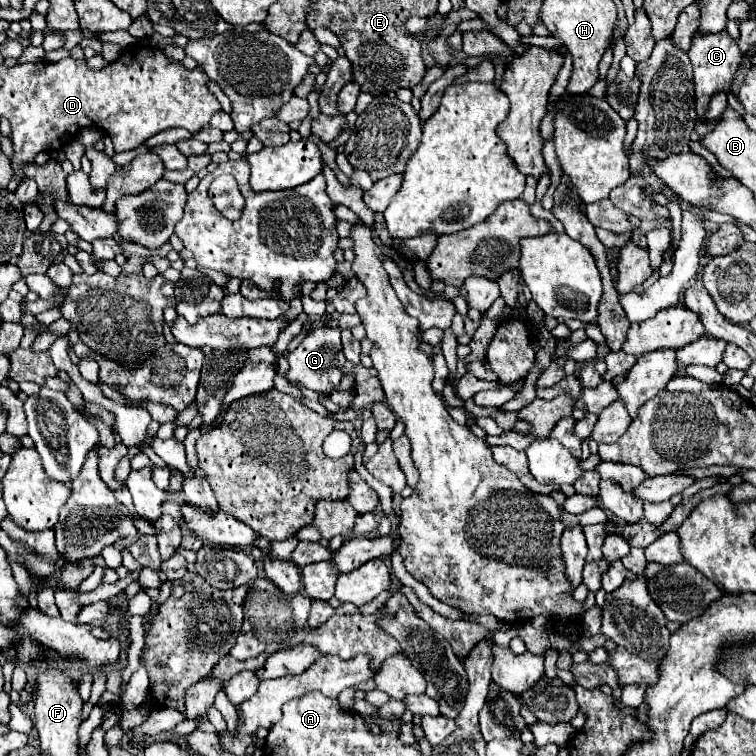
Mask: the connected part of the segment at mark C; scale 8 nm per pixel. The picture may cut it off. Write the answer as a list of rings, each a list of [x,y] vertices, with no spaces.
[[[695,30],[693,38],[691,38],[691,48],[689,48],[689,58],[693,64],[693,76],[695,76],[695,108],[699,118],[703,118],[707,104],[711,100],[713,94],[717,92],[729,92],[731,90],[731,80],[735,78],[735,72],[739,68],[739,64],[743,62],[743,52],[737,46],[737,40],[729,36],[727,30],[723,32],[699,32]]]

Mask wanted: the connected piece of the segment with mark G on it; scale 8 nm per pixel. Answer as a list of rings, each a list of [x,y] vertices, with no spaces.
[[[317,328],[307,334],[307,338],[289,352],[289,370],[285,372],[285,378],[293,384],[301,384],[309,390],[331,394],[339,386],[343,378],[343,366],[345,366],[345,356],[341,348],[341,328]]]

